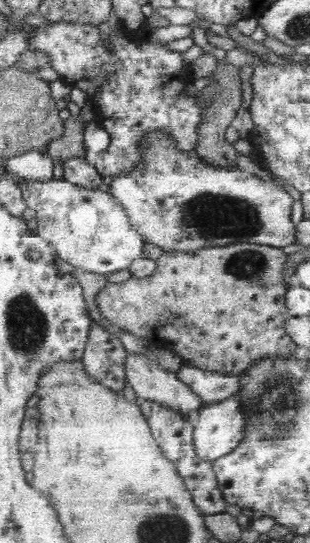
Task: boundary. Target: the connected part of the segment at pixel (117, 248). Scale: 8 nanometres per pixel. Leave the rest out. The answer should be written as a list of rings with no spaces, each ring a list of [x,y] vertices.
[[[29,181],[27,188],[22,189],[22,197],[26,205],[36,212],[36,221],[38,223],[37,237],[41,237],[47,242],[49,249],[55,255],[65,261],[71,262],[73,267],[81,268],[89,273],[98,273],[107,275],[115,273],[121,269],[127,269],[137,258],[141,258],[143,251],[143,239],[137,234],[129,224],[129,216],[121,207],[121,204],[109,194],[99,188],[90,190],[81,186],[73,185],[65,181]]]

